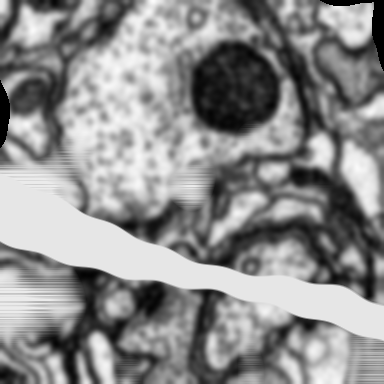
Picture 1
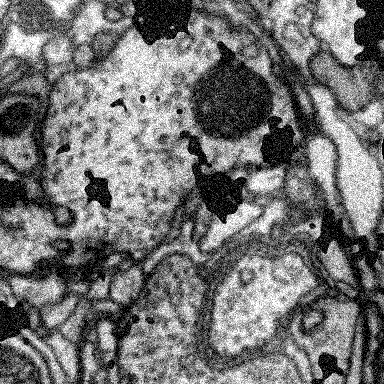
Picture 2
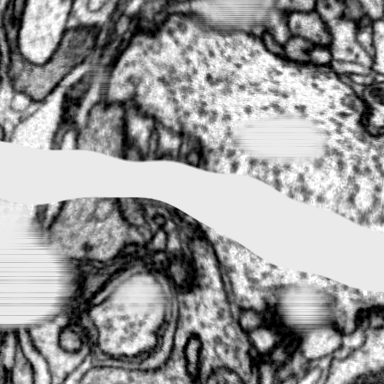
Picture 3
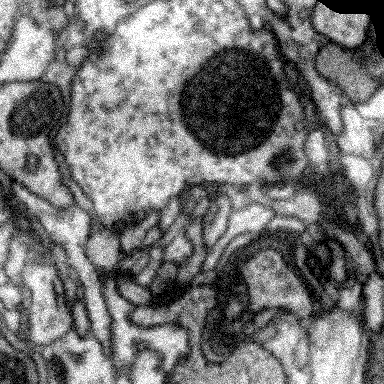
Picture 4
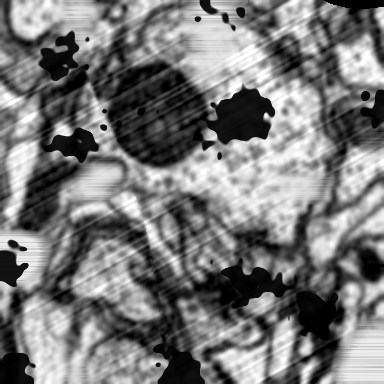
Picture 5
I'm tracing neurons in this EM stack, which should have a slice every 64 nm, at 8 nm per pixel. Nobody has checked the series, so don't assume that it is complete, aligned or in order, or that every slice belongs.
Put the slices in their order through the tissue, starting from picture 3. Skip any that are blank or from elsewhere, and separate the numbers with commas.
3, 2, 1, 5, 4

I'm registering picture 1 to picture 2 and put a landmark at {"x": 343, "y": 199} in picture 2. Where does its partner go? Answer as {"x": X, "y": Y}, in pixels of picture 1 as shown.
{"x": 346, "y": 190}

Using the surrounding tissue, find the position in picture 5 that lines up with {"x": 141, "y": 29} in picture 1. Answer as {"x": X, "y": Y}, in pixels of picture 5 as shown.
{"x": 256, "y": 68}

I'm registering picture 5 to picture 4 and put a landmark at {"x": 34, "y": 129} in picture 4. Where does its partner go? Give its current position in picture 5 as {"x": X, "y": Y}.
{"x": 353, "y": 141}

